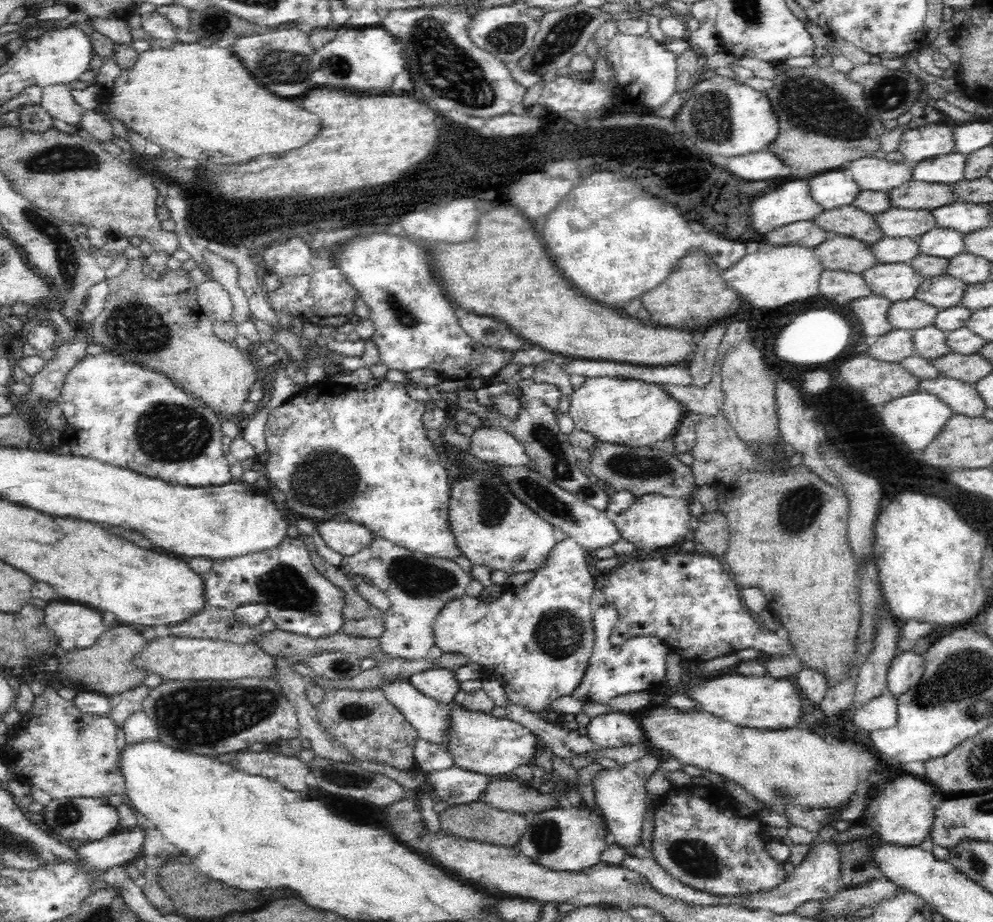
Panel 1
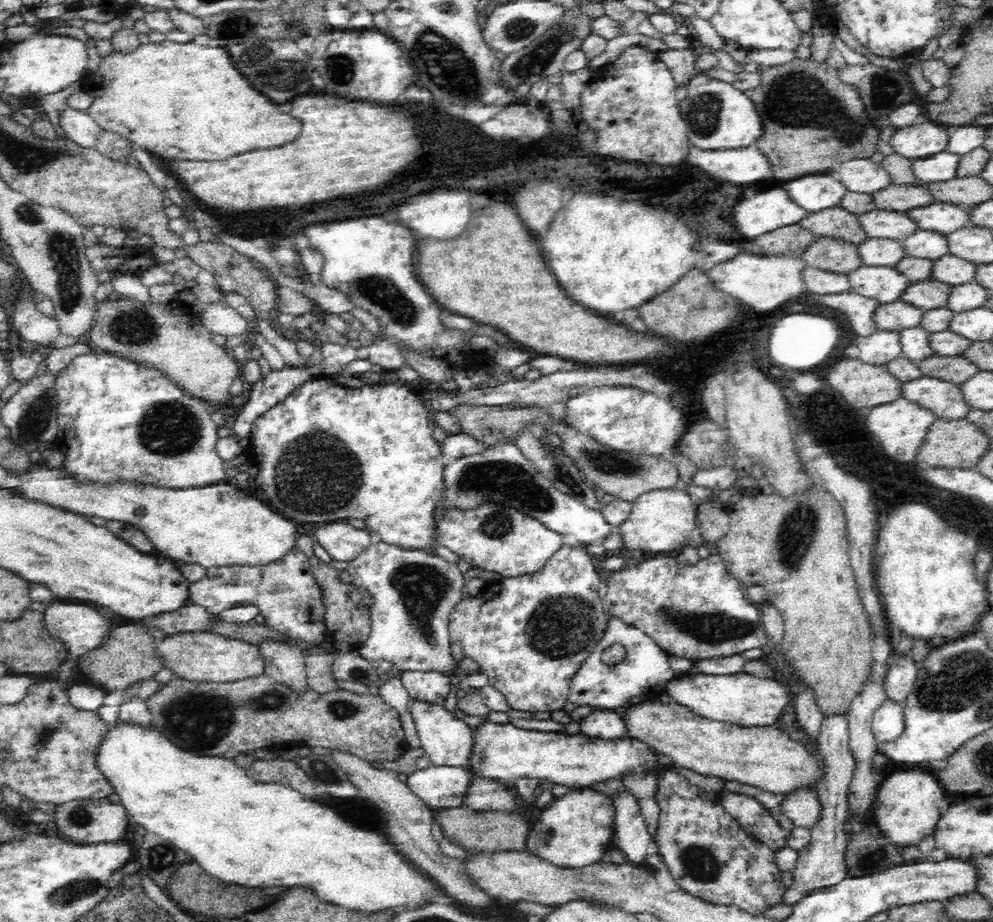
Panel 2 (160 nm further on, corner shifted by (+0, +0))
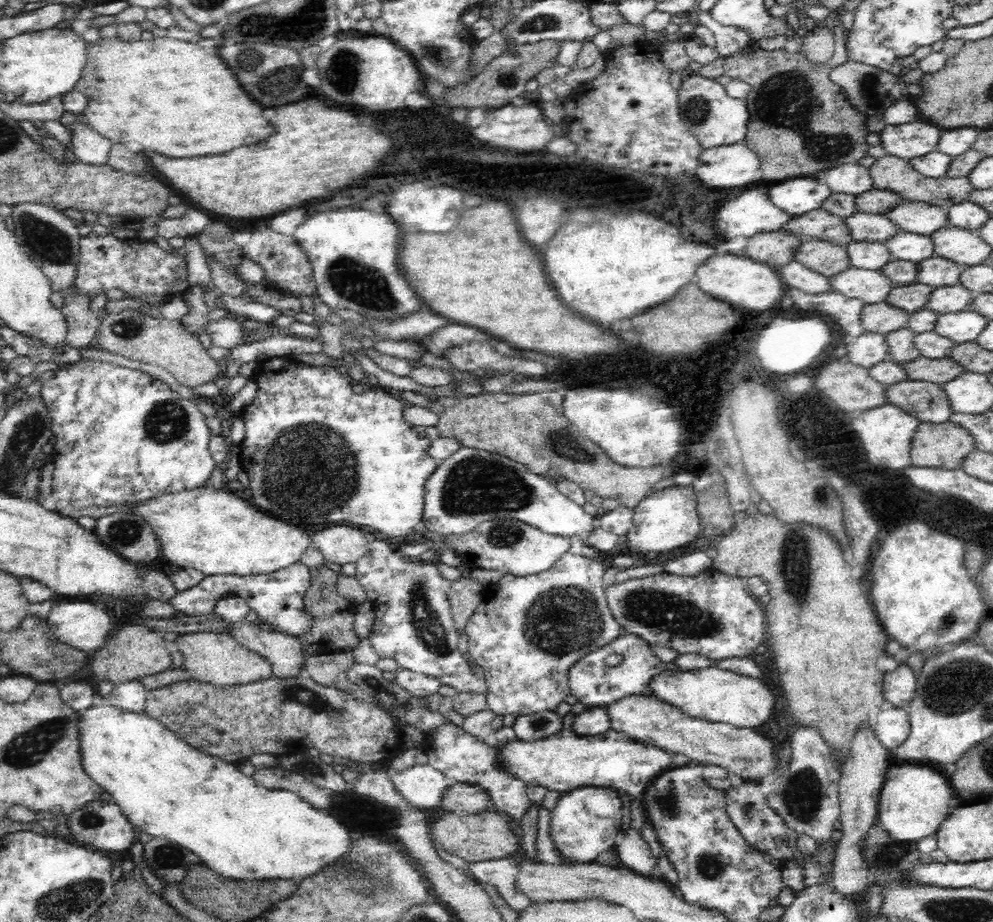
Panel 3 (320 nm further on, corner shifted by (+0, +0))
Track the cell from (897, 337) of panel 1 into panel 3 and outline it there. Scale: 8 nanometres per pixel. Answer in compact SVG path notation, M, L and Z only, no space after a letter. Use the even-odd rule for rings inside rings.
M878 332L858 336L856 342L846 345L846 349L846 359L864 368L872 368L875 364L888 360L890 354L886 335Z

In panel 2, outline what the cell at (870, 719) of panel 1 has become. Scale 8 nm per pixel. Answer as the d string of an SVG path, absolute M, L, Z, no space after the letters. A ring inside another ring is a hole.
M888 699L874 711L871 729L878 743L894 740L903 728L903 703Z

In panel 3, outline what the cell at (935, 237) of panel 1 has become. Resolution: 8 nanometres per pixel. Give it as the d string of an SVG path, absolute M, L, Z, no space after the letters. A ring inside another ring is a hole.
M901 230L894 235L894 238L890 238L885 243L894 259L920 263L936 256L934 239L928 235Z

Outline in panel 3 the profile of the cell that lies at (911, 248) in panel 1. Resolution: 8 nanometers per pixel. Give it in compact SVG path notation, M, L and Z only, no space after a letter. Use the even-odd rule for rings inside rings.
M854 241L846 245L850 263L854 268L864 270L881 270L888 262L892 262L894 257L885 242L858 242Z

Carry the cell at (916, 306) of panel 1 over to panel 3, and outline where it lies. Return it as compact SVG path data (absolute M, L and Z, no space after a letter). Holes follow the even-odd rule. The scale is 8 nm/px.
M888 301L866 304L862 310L862 323L866 327L866 333L878 332L890 334L900 328L908 327L910 313Z

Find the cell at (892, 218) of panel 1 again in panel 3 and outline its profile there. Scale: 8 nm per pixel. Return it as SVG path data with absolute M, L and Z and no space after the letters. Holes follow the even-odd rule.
M858 212L846 217L846 225L852 231L854 241L886 242L900 232L900 227L890 221L888 215Z

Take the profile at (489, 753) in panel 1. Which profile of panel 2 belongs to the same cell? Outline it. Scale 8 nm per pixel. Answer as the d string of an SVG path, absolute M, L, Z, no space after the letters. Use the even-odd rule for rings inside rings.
M489 719L482 721L471 729L473 741L471 742L470 758L468 758L469 770L478 777L496 779L501 783L512 784L519 778L530 777L543 780L550 780L554 784L560 784L573 789L592 786L596 782L603 782L611 778L619 779L619 776L627 770L654 771L656 764L662 763L662 759L656 752L652 751L646 743L641 740L628 737L616 740L600 740L584 735L582 732L576 735L569 735L560 731L540 731L517 728L516 725L508 722L496 724Z

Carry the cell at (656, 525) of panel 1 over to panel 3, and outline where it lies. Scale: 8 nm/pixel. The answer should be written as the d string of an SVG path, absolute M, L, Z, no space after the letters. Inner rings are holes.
M678 485L666 487L645 496L634 508L627 536L627 548L636 552L671 551L700 538L704 528L699 523L697 492Z

